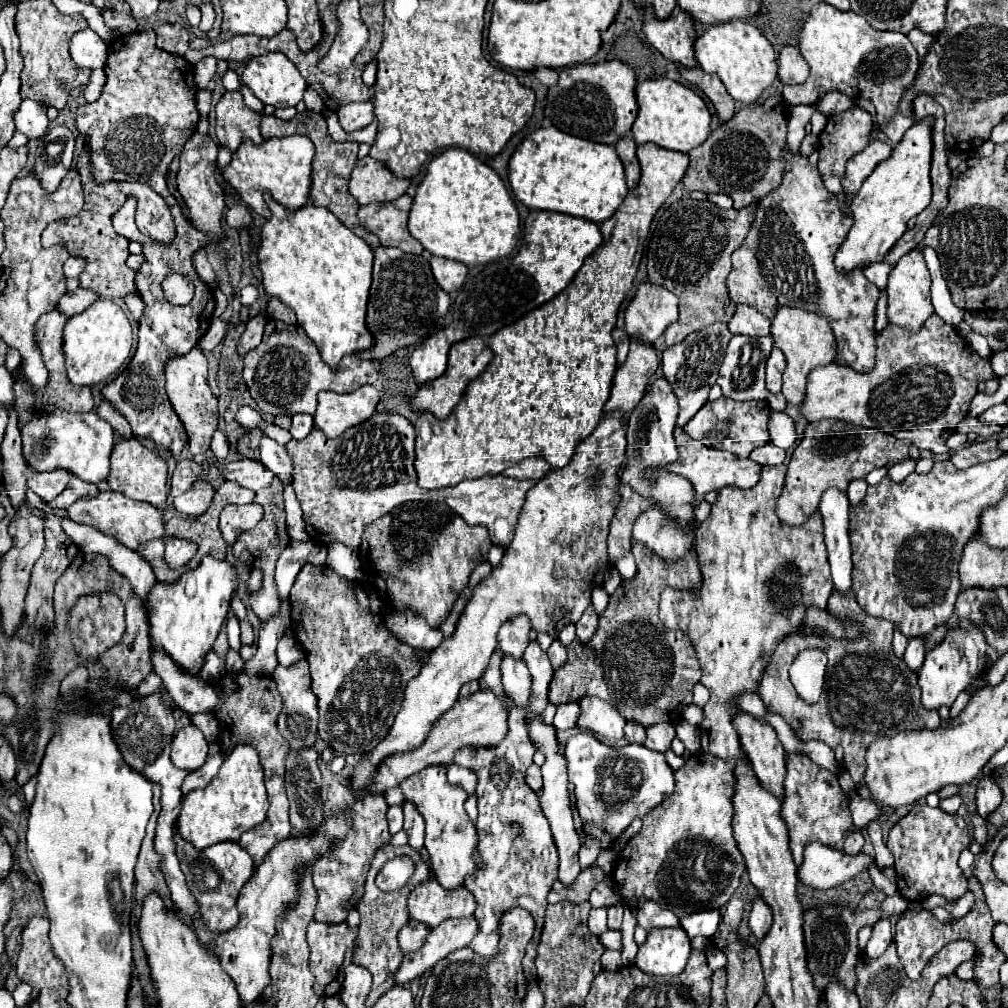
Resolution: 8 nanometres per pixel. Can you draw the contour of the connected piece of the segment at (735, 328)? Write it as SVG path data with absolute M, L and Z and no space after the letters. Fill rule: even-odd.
M738 305L732 321L728 323L728 329L736 335L770 335L770 319L758 313L754 307L748 305Z

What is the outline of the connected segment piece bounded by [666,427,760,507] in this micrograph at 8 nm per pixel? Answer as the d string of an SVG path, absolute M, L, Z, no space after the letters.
M676 427L676 445L678 445L678 453L680 459L676 463L666 465L666 471L670 473L678 473L682 477L686 477L692 487L694 487L694 507L698 507L706 493L710 491L720 491L722 487L738 487L738 489L750 489L758 483L760 477L760 465L750 461L750 459L738 459L728 451L718 451L718 449L710 449L706 445L702 445L696 439L690 439L682 427Z

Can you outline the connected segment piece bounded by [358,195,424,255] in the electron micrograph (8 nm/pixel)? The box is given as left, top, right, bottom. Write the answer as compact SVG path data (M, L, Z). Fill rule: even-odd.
M402 195L390 203L362 205L358 209L358 219L360 219L360 225L364 225L370 233L378 235L382 245L398 247L406 253L420 255L424 247L414 237L410 237L410 231L406 225L410 205L412 205L410 195Z

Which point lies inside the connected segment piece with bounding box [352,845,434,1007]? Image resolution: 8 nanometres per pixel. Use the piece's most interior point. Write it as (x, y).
(381, 914)

